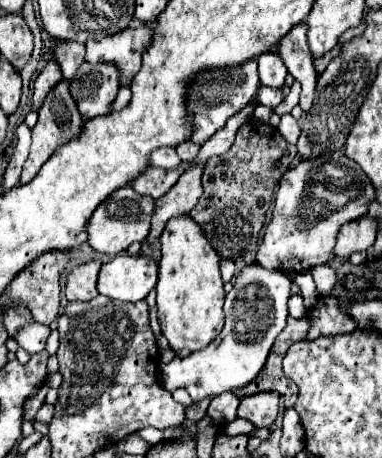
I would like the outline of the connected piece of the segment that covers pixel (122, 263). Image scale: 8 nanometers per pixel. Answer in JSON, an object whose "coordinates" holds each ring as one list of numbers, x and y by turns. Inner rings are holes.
{"coordinates":[[119,254,105,262,99,272,99,294,121,302,143,300,157,284,159,266,153,256]]}

